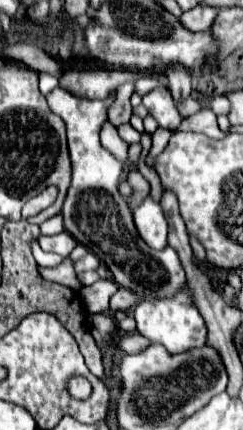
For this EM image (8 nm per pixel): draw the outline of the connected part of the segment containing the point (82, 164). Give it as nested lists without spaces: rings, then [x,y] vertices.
[[[55,88],[47,96],[49,108],[61,116],[67,126],[67,142],[73,166],[73,180],[61,210],[63,224],[79,244],[105,262],[119,286],[125,286],[139,296],[167,298],[183,286],[185,270],[171,246],[153,250],[143,242],[133,224],[133,212],[127,200],[123,196],[119,198],[117,184],[123,180],[123,164],[115,160],[99,142],[99,132],[107,122],[107,112],[113,100],[113,94],[105,100],[79,98],[63,88]]]

